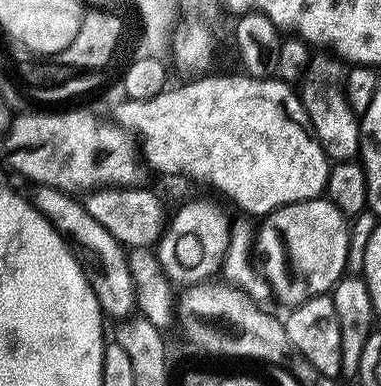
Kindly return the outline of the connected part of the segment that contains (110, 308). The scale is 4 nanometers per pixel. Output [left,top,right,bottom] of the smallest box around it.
[31,185,137,319]

